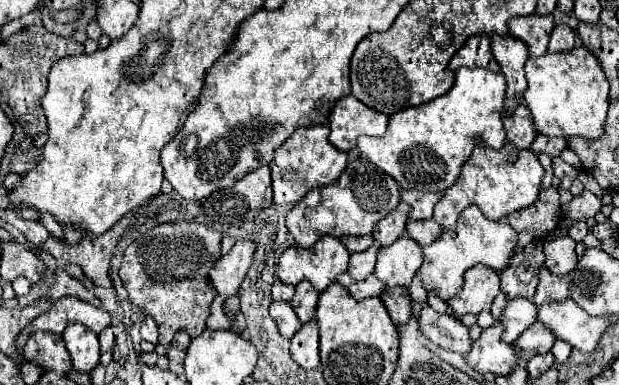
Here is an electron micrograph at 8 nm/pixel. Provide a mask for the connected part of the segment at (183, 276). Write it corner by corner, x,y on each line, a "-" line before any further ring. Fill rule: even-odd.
175,191
159,193
149,203
127,213
133,225
133,243
123,253
123,285
133,305
151,315
159,325
159,343
169,345
175,331
187,329
191,337
197,337
205,329
209,307
217,295
209,287
207,273
219,259
219,243
223,233
207,225
193,225
185,221
183,207
187,201

